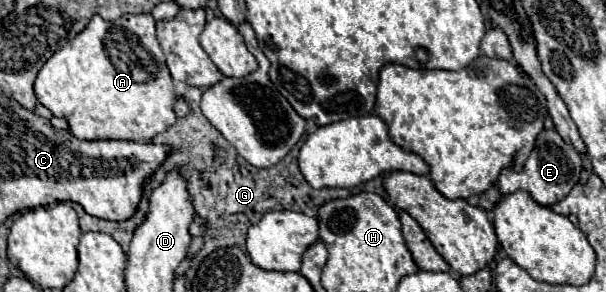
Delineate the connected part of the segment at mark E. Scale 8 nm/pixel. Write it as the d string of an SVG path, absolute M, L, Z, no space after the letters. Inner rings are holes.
M543 129L537 135L533 151L527 155L523 169L519 173L515 173L513 167L507 167L501 171L499 189L503 195L515 193L519 189L529 191L537 203L551 207L553 203L557 203L559 199L563 199L571 191L571 187L579 181L579 175L581 175L581 157L575 151L575 147L565 143L561 139L561 135L557 133L557 129Z

